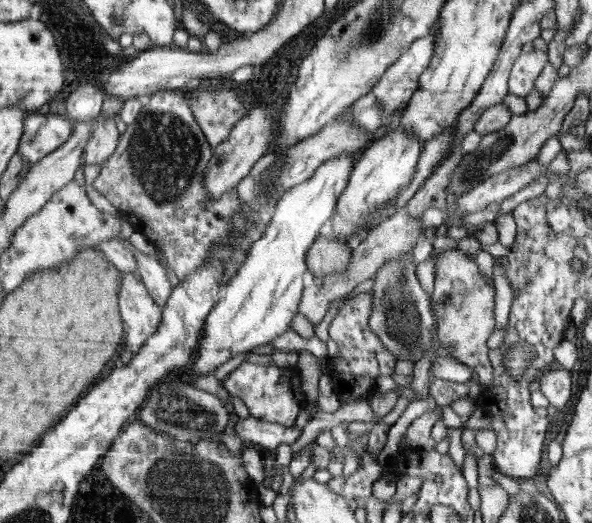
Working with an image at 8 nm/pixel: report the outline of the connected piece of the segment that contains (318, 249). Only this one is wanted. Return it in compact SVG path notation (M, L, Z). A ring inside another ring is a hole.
M319 236L308 249L307 270L314 277L326 278L336 272L344 272L350 265L354 246Z

